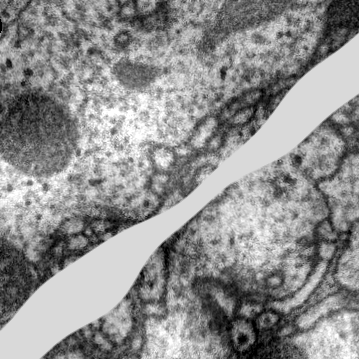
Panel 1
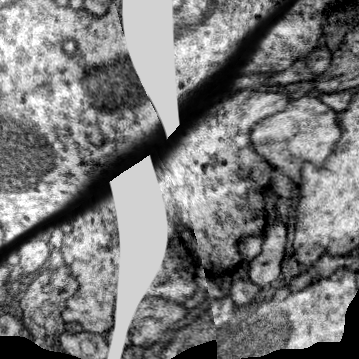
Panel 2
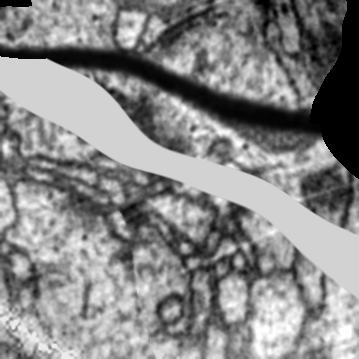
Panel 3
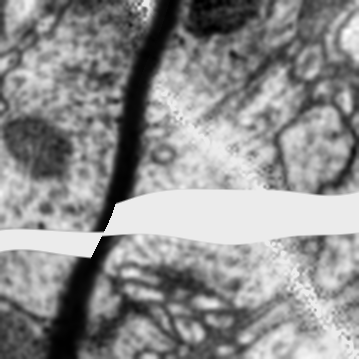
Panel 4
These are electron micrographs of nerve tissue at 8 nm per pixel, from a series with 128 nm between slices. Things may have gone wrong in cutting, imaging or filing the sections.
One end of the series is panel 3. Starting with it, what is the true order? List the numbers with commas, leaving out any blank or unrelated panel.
3, 2, 1, 4

